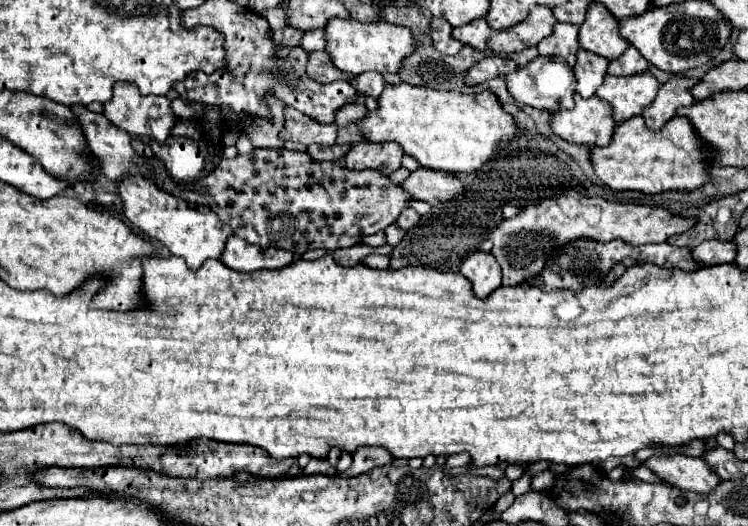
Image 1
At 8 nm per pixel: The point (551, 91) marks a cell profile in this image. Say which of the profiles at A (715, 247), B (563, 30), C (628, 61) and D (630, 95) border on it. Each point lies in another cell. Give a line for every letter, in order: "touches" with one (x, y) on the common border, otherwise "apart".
A: apart
B: touches (558, 57)
C: apart
D: apart

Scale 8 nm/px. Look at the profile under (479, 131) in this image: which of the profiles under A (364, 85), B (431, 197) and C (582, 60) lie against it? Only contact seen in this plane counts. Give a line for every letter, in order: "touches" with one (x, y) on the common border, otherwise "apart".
A: touches (381, 91)
B: touches (437, 170)
C: apart

